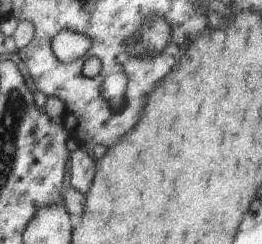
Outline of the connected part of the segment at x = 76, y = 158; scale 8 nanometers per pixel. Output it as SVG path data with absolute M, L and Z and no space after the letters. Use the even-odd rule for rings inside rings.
M77 148L72 151L69 166L69 184L78 192L87 195L96 176L98 161L87 148Z

